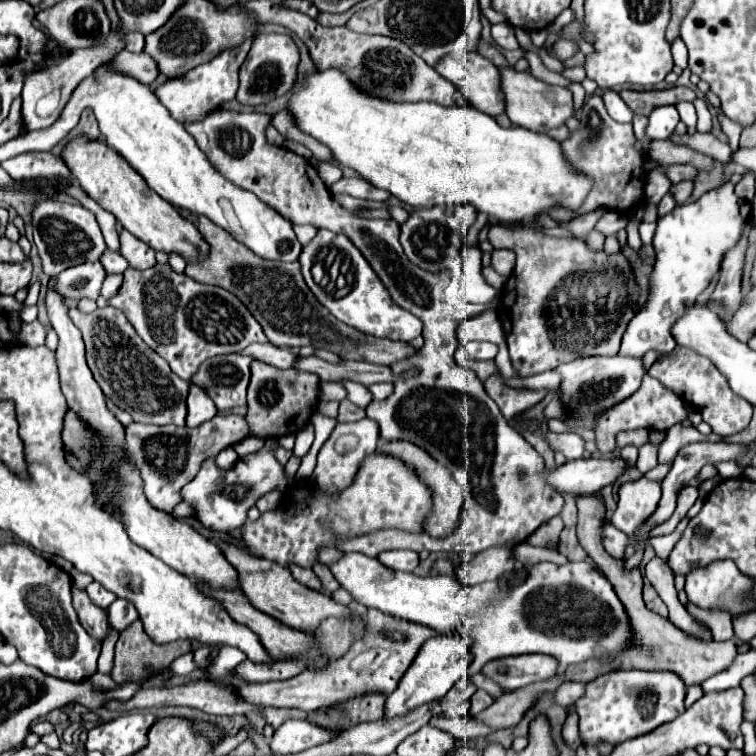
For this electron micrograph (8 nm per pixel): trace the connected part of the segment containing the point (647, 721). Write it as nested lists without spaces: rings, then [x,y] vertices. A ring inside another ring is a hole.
[[[625,670],[609,676],[597,676],[587,684],[585,696],[575,702],[579,712],[579,736],[583,744],[589,746],[599,746],[603,742],[621,744],[625,740],[643,736],[685,712],[683,698],[685,684],[673,672]]]

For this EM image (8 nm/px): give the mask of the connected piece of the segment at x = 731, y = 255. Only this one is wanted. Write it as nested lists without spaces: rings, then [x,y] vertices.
[[[751,222],[743,224],[741,240],[725,252],[719,268],[719,280],[717,288],[711,294],[711,300],[723,302],[729,310],[735,310],[741,298],[741,282],[743,282],[743,264],[745,264],[745,252],[747,252],[747,238],[751,232]]]

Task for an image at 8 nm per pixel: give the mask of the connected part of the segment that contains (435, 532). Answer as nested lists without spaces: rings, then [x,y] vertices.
[[[401,440],[393,442],[393,444],[383,444],[383,446],[379,446],[379,450],[389,452],[391,456],[403,456],[403,460],[407,464],[413,464],[413,468],[417,468],[417,472],[421,472],[425,476],[425,482],[433,488],[433,516],[429,516],[429,520],[427,520],[427,526],[425,526],[427,534],[433,538],[445,538],[445,536],[453,534],[455,528],[459,526],[465,492],[461,492],[461,486],[457,486],[457,482],[453,480],[449,470],[445,466],[437,464],[437,460],[433,460],[429,454],[421,452],[421,448],[417,448],[415,444],[401,444]]]

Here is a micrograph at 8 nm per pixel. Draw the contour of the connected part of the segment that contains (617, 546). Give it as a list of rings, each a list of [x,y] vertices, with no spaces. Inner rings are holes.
[[[609,520],[603,522],[603,546],[613,558],[623,558],[625,546],[627,546],[627,534],[617,530]]]

